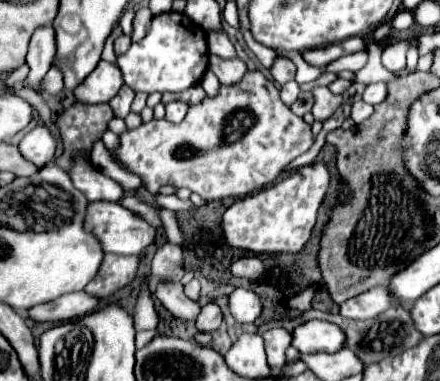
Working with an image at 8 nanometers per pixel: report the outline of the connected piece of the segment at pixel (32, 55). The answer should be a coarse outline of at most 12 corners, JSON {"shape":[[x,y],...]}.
{"shape":[[52,26],[32,34],[26,64],[36,92],[56,50]]}

